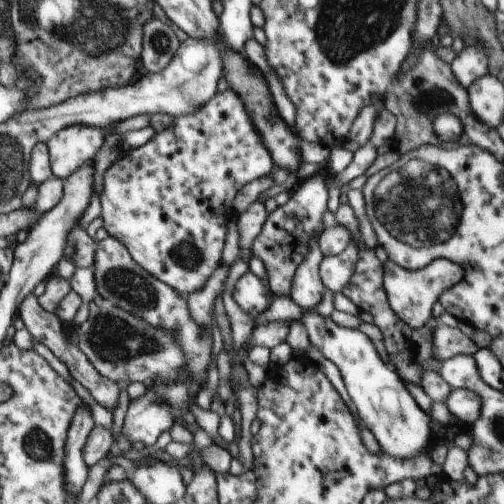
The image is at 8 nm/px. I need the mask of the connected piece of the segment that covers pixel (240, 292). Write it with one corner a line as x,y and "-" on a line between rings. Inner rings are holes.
251,271
246,272
234,284
232,296
238,306
251,318
265,312
270,305
264,282

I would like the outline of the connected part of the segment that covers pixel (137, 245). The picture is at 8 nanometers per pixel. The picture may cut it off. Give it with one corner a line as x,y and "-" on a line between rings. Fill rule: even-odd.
230,88
223,92
217,91
214,98
210,98
198,112
185,116
174,116
173,123
168,128
156,132
143,146
132,148
132,150
120,155
120,158
104,172
103,191
100,195
100,203
102,204
100,216
104,220
103,228
108,231
109,237
124,244
133,259
144,267
150,275
168,284
182,296
198,293
198,290
202,290
202,286
206,285
206,282
209,281
218,270
218,266
220,266
220,260
222,260
220,256
222,256
222,248
224,248
224,240
226,240
226,228
228,228
229,211
226,208
230,206
234,194
240,194
244,182
257,181
262,176
270,176
270,172
276,170
269,151
266,150
266,146
262,142
262,136
258,132
257,124
254,123
248,108
242,102
241,96

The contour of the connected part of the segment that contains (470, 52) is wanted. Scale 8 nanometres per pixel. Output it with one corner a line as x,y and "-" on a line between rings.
482,44
464,46
451,63
451,70
458,83
467,90
474,80
489,75
488,48

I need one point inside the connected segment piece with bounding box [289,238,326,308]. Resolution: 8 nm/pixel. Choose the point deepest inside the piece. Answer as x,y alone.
307,289

